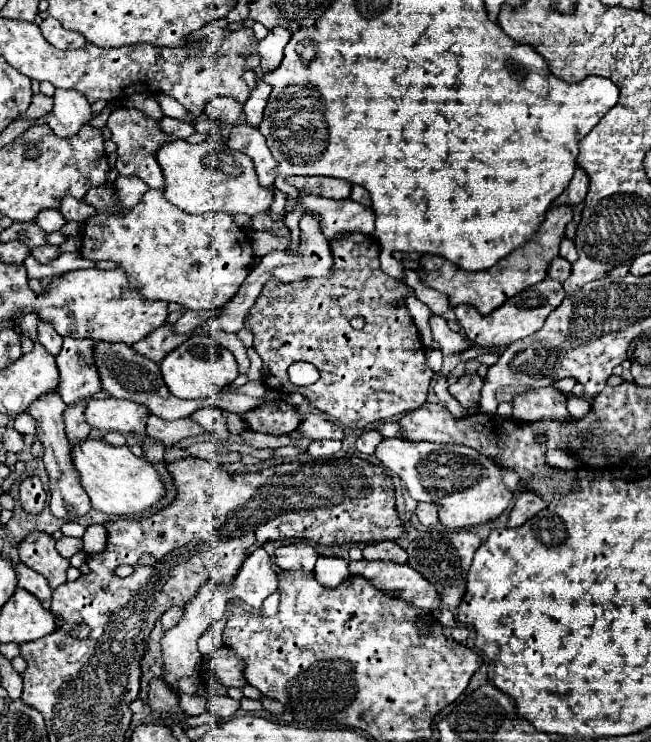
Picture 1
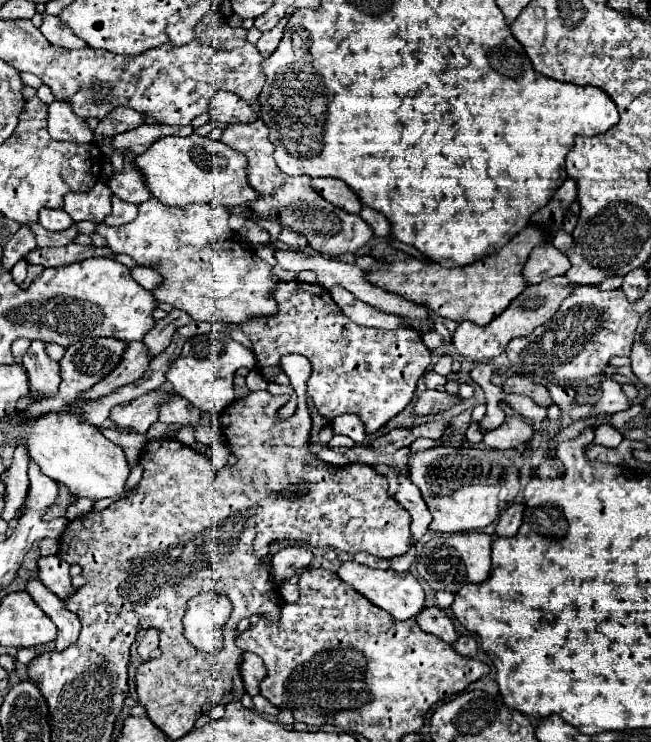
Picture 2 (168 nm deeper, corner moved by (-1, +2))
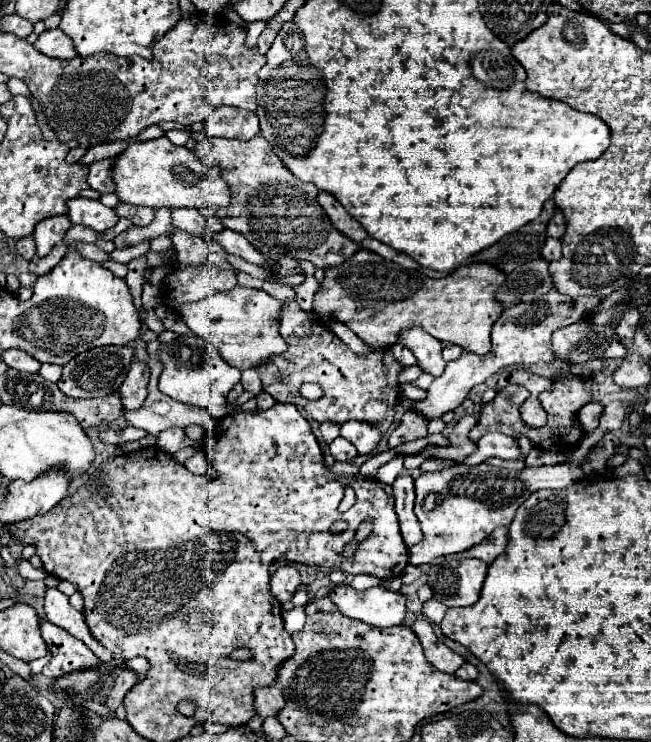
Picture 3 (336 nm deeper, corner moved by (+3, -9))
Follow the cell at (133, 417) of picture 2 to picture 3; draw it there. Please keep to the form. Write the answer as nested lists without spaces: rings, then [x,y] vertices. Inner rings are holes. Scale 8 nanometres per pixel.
[[[153,340],[147,343],[147,351],[149,354],[149,367],[150,367],[150,381],[148,381],[148,397],[144,401],[144,405],[136,411],[126,411],[126,421],[128,425],[134,425],[134,427],[140,427],[144,431],[148,431],[150,435],[158,437],[160,431],[168,429],[168,427],[188,427],[188,425],[200,425],[204,429],[212,429],[216,419],[212,415],[208,415],[208,411],[202,411],[200,407],[194,407],[194,405],[184,405],[184,403],[178,403],[170,397],[166,397],[164,393],[158,391],[158,377],[162,372],[162,363],[158,358],[158,349],[160,348],[160,341]]]

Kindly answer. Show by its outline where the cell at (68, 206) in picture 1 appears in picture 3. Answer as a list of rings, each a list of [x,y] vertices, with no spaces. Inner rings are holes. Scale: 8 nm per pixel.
[[[76,197],[68,201],[68,217],[72,223],[86,225],[98,233],[118,223],[118,215],[114,209],[102,205],[98,199],[86,199],[86,197]]]

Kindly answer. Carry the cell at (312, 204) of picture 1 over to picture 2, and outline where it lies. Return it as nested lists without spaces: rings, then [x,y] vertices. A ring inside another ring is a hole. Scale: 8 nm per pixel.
[[[262,120],[250,124],[230,124],[222,134],[222,142],[246,154],[248,158],[248,182],[260,192],[260,198],[252,202],[250,208],[264,218],[274,218],[282,226],[290,226],[292,230],[304,234],[308,238],[308,244],[316,252],[334,256],[356,252],[374,236],[370,224],[358,214],[342,212],[342,208],[334,208],[330,202],[322,200],[322,196],[312,190],[308,176],[286,176],[284,172],[280,172],[276,160],[272,158],[274,144],[268,140],[268,128],[262,124]]]

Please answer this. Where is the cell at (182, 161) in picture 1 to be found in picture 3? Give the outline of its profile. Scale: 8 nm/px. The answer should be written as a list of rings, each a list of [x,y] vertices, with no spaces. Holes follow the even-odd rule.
[[[168,137],[152,141],[132,141],[114,157],[114,191],[124,203],[146,207],[228,207],[230,191],[216,167],[204,167],[194,151],[170,143]]]

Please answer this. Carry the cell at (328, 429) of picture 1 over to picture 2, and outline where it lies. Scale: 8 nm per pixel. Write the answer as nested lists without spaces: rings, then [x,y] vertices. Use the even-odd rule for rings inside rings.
[[[344,414],[332,420],[332,434],[344,434],[348,438],[352,438],[356,444],[360,444],[366,438],[364,432],[364,424],[360,422],[358,416],[352,414]]]

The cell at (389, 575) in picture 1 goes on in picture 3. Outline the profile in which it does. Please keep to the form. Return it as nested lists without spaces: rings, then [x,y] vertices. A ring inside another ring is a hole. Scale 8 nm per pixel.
[[[336,585],[328,597],[342,615],[374,627],[402,625],[406,617],[406,597],[382,587],[356,591],[350,585]]]

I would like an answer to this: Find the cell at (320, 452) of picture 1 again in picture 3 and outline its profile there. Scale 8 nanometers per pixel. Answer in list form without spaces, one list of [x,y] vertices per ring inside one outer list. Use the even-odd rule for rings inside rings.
[[[336,437],[330,443],[330,453],[332,453],[332,457],[336,461],[352,461],[358,455],[356,447],[348,439],[344,439],[344,437]]]

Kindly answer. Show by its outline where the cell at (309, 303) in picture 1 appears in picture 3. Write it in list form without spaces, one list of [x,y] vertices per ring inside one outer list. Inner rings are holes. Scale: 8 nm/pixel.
[[[290,303],[282,309],[280,333],[288,343],[288,351],[258,367],[264,391],[268,391],[278,403],[302,407],[318,423],[330,421],[342,425],[344,421],[358,419],[372,423],[386,433],[392,425],[394,407],[400,397],[398,373],[402,371],[402,365],[398,365],[386,349],[376,349],[366,357],[354,355],[334,333],[326,329],[326,325],[310,317],[316,315],[304,313],[298,303]],[[306,381],[314,381],[324,389],[324,397],[320,401],[306,401],[300,397],[298,389]]]

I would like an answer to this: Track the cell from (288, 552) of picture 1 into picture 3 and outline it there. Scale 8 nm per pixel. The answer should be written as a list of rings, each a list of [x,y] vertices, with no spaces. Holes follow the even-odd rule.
[[[292,565],[280,567],[280,569],[272,575],[272,581],[270,581],[272,595],[274,595],[280,603],[292,599],[294,591],[298,589],[298,585],[300,585],[300,573],[298,573]]]

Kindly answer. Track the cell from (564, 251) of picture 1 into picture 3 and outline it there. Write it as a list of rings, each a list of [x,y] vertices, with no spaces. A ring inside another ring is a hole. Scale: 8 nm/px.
[[[548,237],[546,243],[544,243],[544,247],[542,247],[542,257],[546,257],[548,261],[560,259],[562,257],[562,245],[560,245],[560,241]]]

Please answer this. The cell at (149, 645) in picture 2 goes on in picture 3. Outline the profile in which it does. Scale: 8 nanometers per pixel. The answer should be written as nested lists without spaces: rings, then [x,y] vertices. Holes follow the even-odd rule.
[[[132,671],[118,673],[116,679],[114,679],[114,685],[112,685],[112,689],[110,689],[110,693],[108,693],[106,701],[104,701],[104,705],[106,705],[110,711],[116,711],[116,709],[122,705],[126,693],[134,687],[134,683],[136,683],[136,679],[134,679]]]

